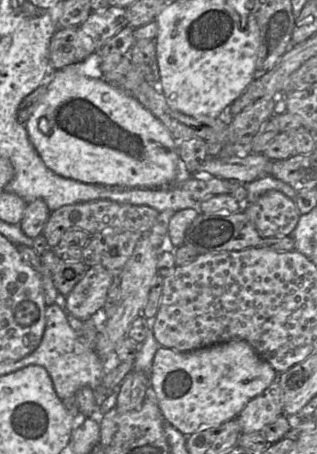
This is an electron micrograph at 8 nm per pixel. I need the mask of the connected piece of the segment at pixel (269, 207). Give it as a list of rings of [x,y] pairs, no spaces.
[[[277,190],[265,192],[243,212],[263,239],[291,236],[301,216],[295,201]]]

